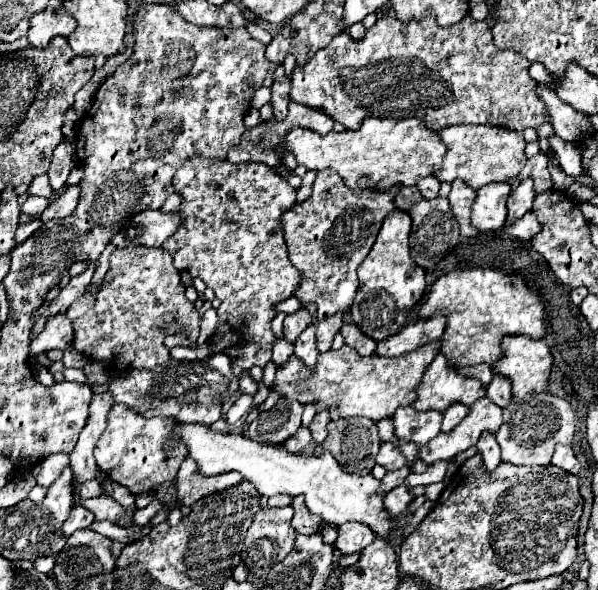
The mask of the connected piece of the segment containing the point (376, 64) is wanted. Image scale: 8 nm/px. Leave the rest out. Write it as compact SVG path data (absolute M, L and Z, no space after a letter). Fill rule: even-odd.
M387 16L377 20L361 40L343 32L309 58L303 68L295 66L291 76L292 100L311 108L323 108L345 128L359 126L365 116L377 116L397 120L417 118L431 130L453 124L491 124L521 132L525 126L537 128L547 122L545 104L535 94L535 80L529 78L527 68L529 60L517 52L497 50L489 26L485 22L473 22L471 16L465 16L447 28L437 26L433 16L413 20L411 24Z

